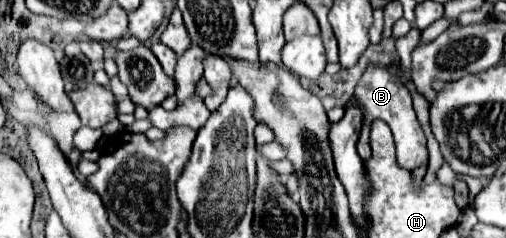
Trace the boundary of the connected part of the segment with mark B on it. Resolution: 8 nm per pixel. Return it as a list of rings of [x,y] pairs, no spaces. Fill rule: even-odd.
[[[369,64],[361,76],[361,80],[355,86],[355,96],[361,102],[363,114],[365,114],[365,122],[363,122],[363,130],[357,141],[357,152],[363,160],[371,157],[372,150],[369,146],[369,130],[371,130],[371,122],[373,120],[383,120],[389,124],[393,138],[395,138],[395,146],[397,146],[397,162],[401,168],[405,170],[415,170],[419,166],[427,164],[427,138],[423,128],[419,126],[419,120],[415,116],[413,104],[411,104],[411,96],[409,90],[395,80],[395,76],[387,70],[387,66],[381,64]]]

